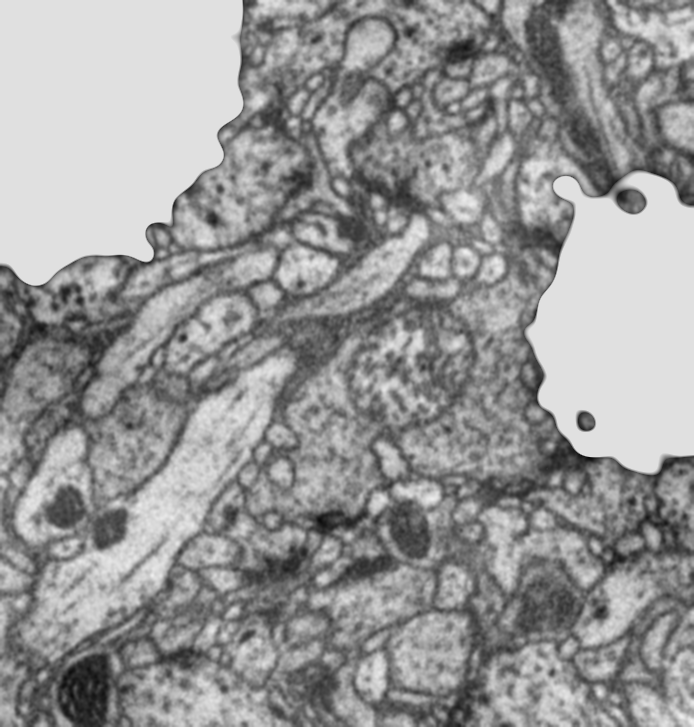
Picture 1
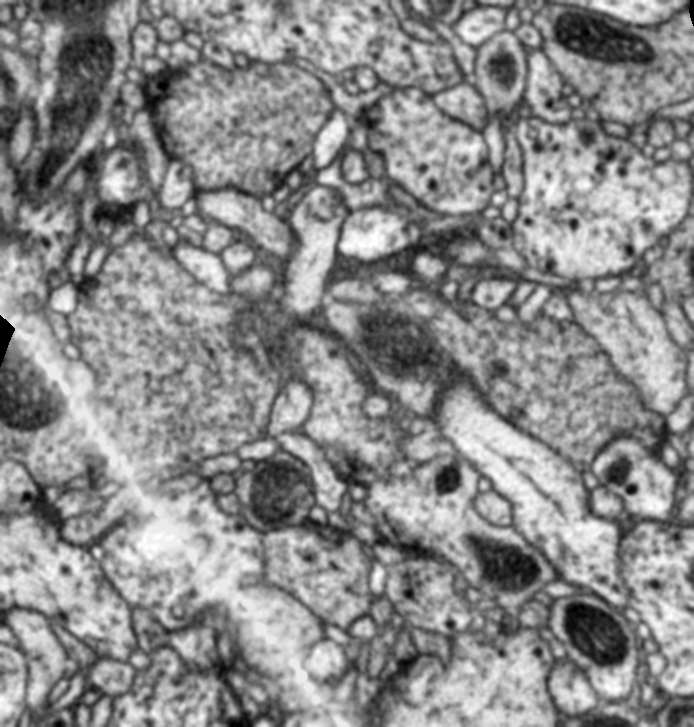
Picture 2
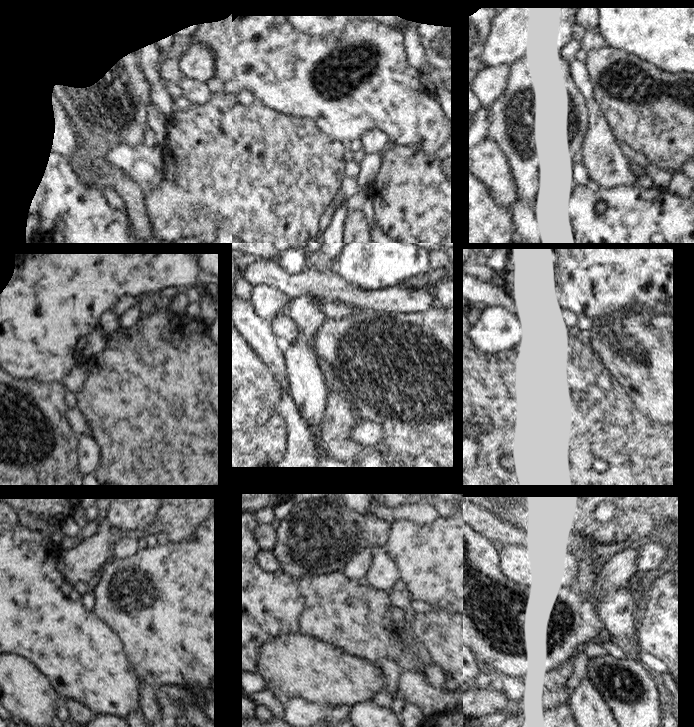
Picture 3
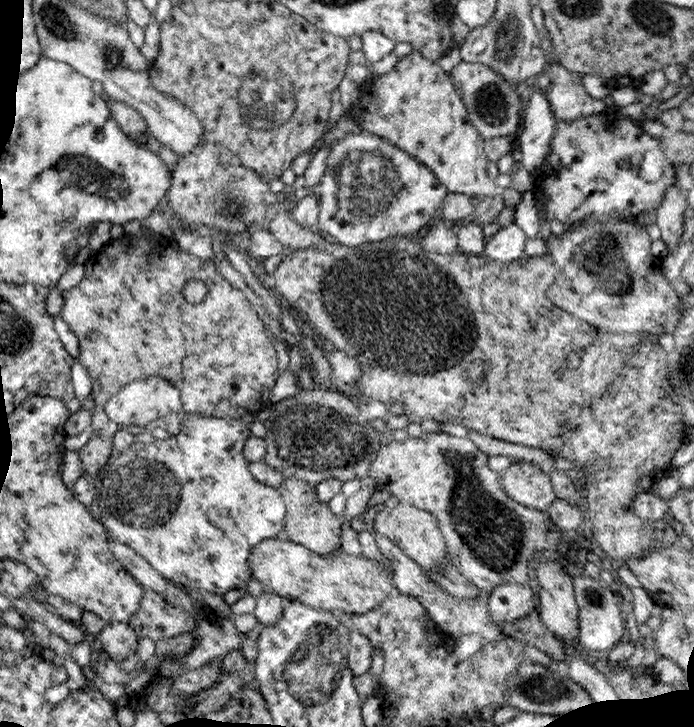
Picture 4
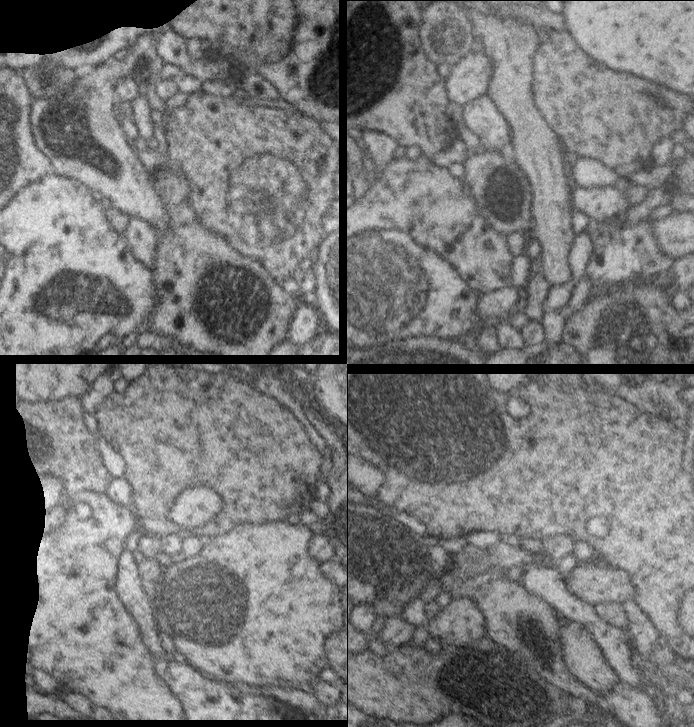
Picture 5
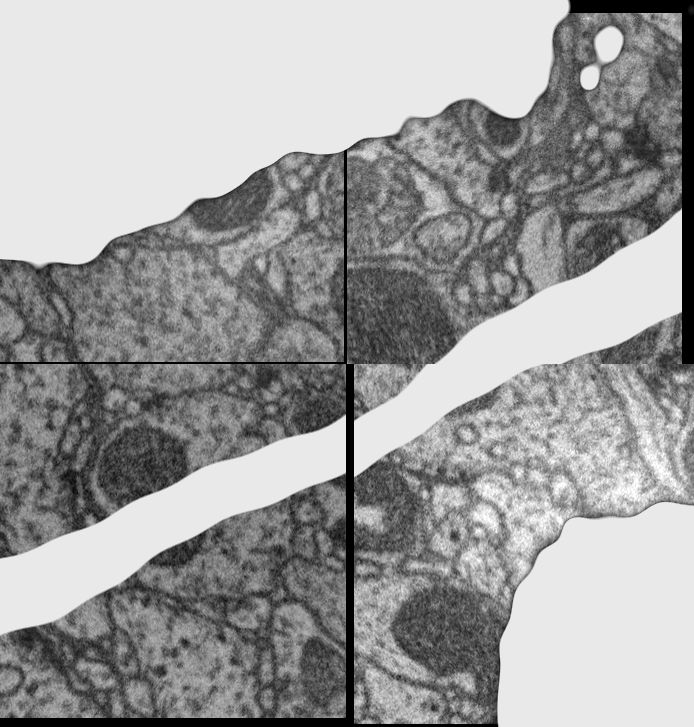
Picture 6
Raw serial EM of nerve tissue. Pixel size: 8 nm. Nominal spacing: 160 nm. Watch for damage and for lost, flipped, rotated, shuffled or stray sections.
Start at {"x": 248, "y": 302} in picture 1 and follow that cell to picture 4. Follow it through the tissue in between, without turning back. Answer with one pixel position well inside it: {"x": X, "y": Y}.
{"x": 507, "y": 244}

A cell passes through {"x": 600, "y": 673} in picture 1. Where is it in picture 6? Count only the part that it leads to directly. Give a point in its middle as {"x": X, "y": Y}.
{"x": 136, "y": 694}

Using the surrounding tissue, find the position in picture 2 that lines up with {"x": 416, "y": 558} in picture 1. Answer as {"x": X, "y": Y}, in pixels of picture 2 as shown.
{"x": 268, "y": 531}

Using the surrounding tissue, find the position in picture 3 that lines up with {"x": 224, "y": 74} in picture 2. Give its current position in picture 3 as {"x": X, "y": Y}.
{"x": 239, "y": 138}

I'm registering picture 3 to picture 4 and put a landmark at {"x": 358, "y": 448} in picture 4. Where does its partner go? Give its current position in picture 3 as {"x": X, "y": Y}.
{"x": 380, "y": 535}

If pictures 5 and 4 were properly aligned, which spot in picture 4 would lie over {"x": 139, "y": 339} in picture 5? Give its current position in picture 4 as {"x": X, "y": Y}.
{"x": 123, "y": 226}

